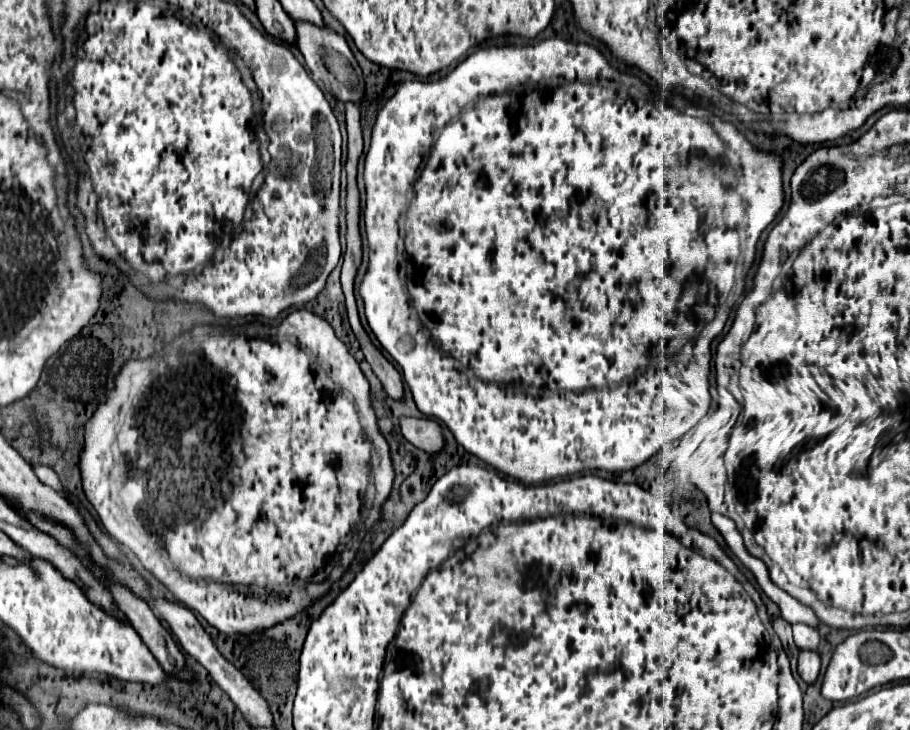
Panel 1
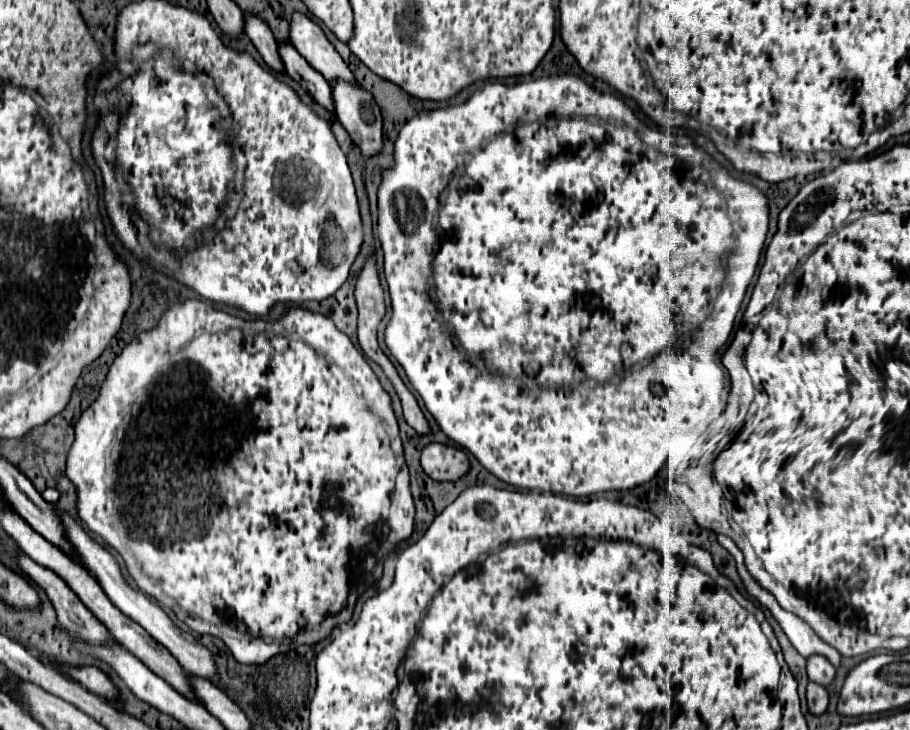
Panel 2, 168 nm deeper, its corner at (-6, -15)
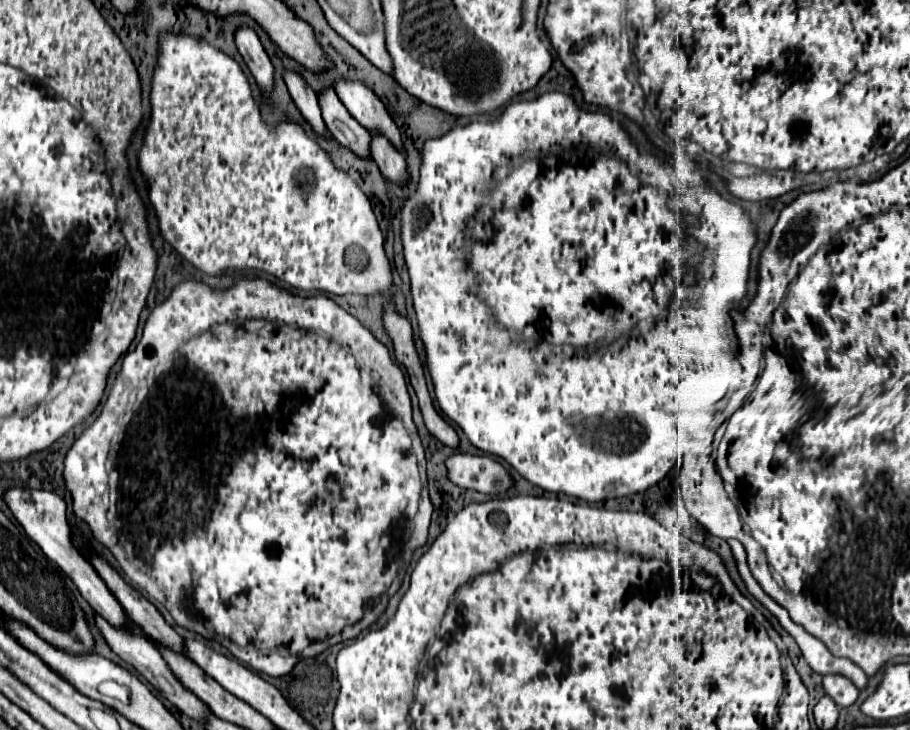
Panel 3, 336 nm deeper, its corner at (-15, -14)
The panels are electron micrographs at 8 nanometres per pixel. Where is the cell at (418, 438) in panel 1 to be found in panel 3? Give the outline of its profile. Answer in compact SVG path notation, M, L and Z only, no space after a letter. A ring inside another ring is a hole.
M454 454L446 460L448 476L454 484L482 494L502 494L514 486L510 472L488 456Z

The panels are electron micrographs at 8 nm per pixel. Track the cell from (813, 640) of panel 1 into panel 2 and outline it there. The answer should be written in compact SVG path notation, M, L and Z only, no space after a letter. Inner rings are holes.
M811 655L811 659L807 657L807 673L809 673L811 681L827 687L833 681L833 677L835 677L835 667L831 667L827 657Z

